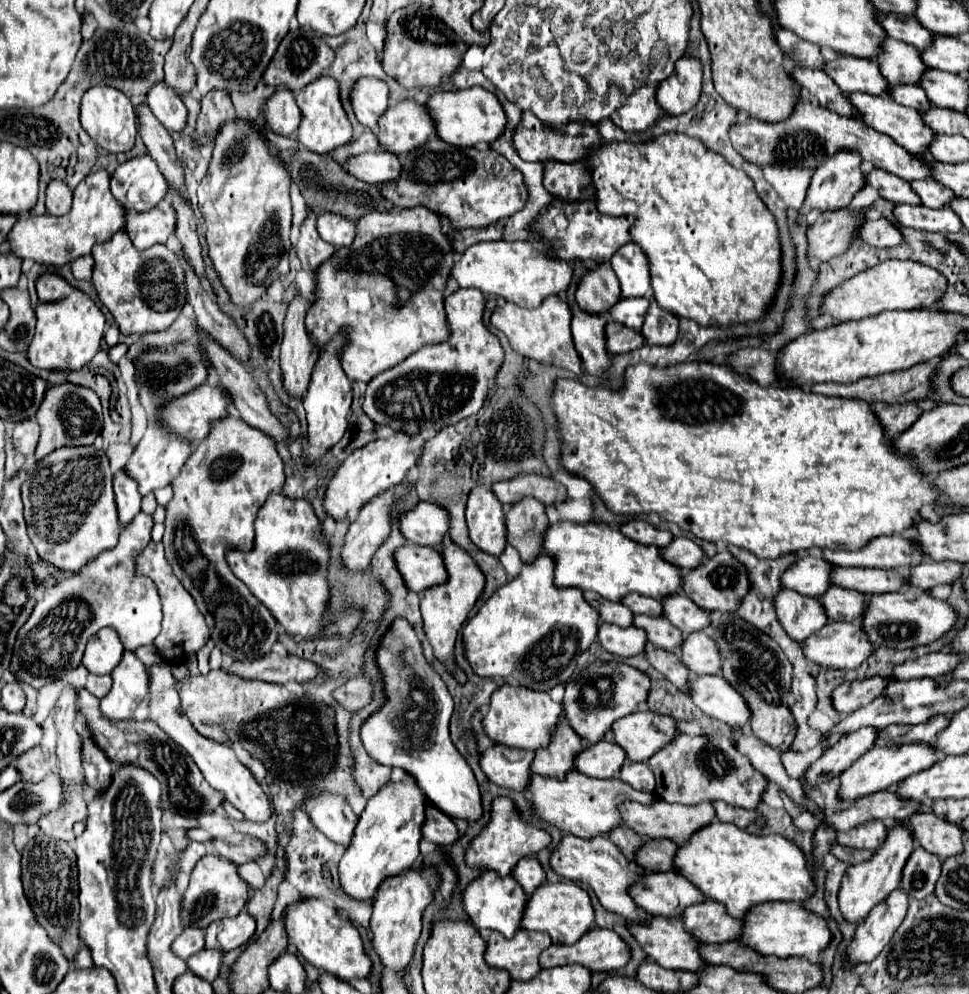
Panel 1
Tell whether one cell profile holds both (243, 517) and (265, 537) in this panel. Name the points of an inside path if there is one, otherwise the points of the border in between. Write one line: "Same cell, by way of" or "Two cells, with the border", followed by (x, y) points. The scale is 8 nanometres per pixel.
Two cells, with the border (227, 556), (227, 552), (231, 550), (249, 553), (254, 548), (255, 520), (257, 519), (258, 511), (274, 492)

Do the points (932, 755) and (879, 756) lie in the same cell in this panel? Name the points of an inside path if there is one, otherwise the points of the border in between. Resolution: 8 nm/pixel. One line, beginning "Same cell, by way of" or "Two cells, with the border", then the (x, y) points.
Same cell, by way of (906, 753)

